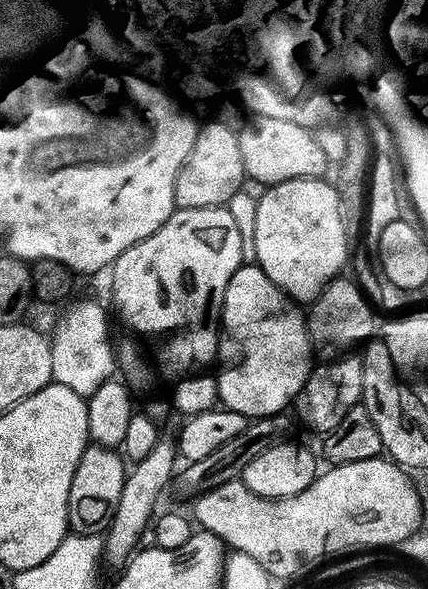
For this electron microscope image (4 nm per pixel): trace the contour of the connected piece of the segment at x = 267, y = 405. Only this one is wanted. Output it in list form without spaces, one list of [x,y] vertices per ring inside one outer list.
[[[242,263],[241,268],[231,274],[221,307],[221,338],[217,349],[219,367],[215,372],[217,398],[224,407],[247,418],[260,418],[284,413],[296,400],[315,367],[315,349],[309,339],[307,316],[296,307],[300,308],[278,284],[267,278],[265,271],[256,263]]]

